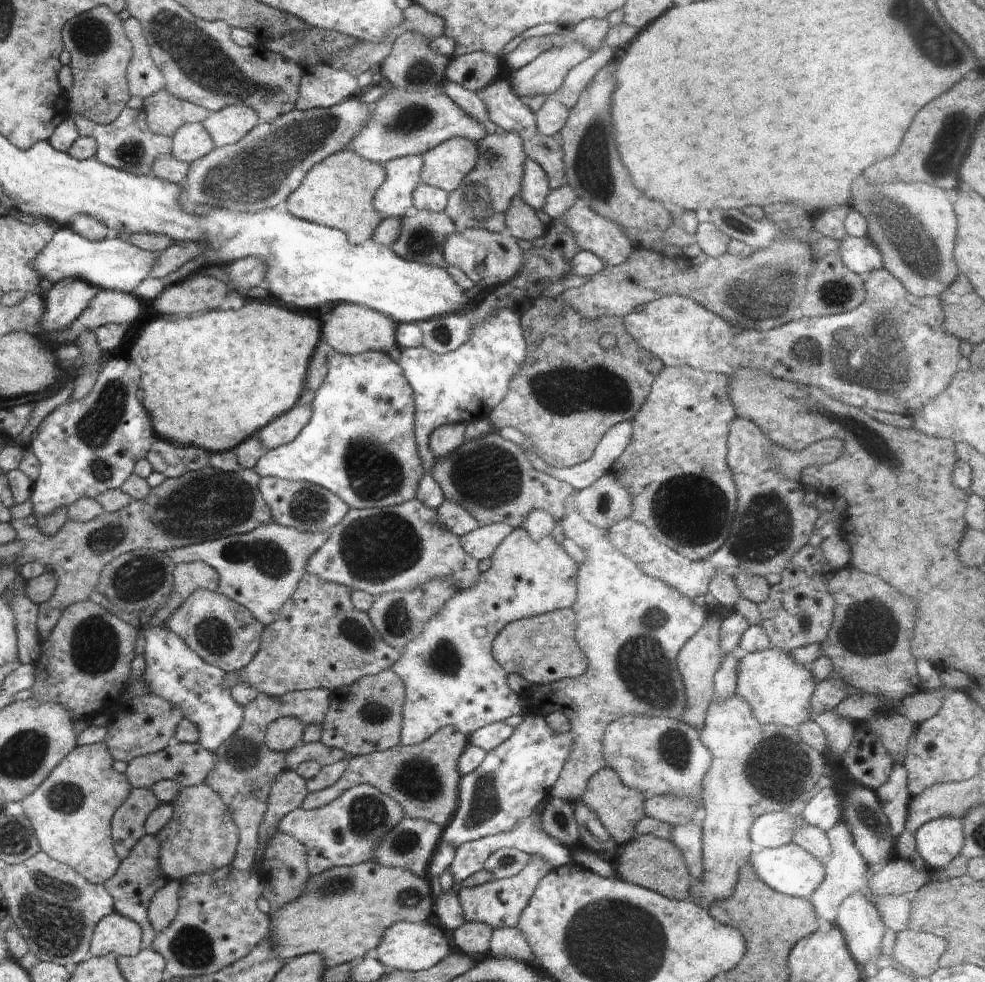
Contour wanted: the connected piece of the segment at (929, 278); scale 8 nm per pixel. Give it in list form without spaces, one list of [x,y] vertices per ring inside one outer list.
[[[870,184],[866,192],[858,192],[858,200],[854,200],[854,208],[858,212],[866,212],[866,220],[870,220],[868,236],[883,254],[884,270],[904,284],[904,288],[914,296],[940,296],[956,278],[958,268],[954,264],[954,240],[956,240],[956,216],[952,208],[952,200],[944,190],[930,184]]]

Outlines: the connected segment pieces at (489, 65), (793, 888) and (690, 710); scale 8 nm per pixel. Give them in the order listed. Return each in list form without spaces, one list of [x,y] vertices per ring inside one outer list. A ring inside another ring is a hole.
[[[472,52],[449,59],[444,72],[445,78],[470,91],[484,90],[488,84],[492,84],[505,73],[498,57],[488,52]]]
[[[792,842],[780,848],[755,848],[750,855],[746,856],[743,864],[748,864],[758,876],[758,880],[764,882],[768,888],[784,895],[808,900],[826,877],[824,864],[804,850],[802,846]]]
[[[714,612],[714,614],[708,616],[706,624],[688,640],[677,657],[677,668],[686,694],[686,710],[684,710],[684,716],[680,716],[678,720],[684,720],[684,723],[699,731],[704,728],[708,708],[714,701],[714,674],[718,672],[724,656],[722,650],[720,650],[720,642],[718,642],[723,618],[724,616],[720,612]]]

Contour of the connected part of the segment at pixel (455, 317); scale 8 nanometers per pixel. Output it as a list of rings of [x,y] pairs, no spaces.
[[[444,314],[422,320],[418,324],[422,332],[422,347],[436,354],[453,352],[470,338],[470,320],[466,314]]]

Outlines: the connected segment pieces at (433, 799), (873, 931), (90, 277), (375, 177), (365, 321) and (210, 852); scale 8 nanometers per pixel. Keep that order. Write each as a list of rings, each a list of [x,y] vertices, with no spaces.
[[[448,726],[434,732],[421,744],[400,744],[386,751],[352,757],[338,782],[319,792],[308,793],[300,808],[302,810],[322,808],[336,800],[348,788],[365,783],[392,798],[402,808],[405,817],[426,820],[445,828],[458,808],[458,786],[461,778],[458,758],[464,753],[468,744],[468,736]]]
[[[855,892],[841,903],[840,932],[846,936],[846,947],[858,964],[880,956],[880,942],[886,932],[876,908],[865,898],[865,892]]]
[[[64,226],[55,229],[53,240],[42,248],[32,264],[40,272],[40,276],[44,276],[53,284],[66,278],[74,278],[74,280],[84,280],[101,289],[134,292],[142,280],[150,277],[152,268],[158,262],[156,258],[158,253],[134,248],[126,238],[110,236],[98,242],[90,242],[73,232],[69,226]]]
[[[352,150],[339,151],[310,168],[300,187],[288,196],[282,208],[298,219],[342,230],[353,246],[367,244],[374,228],[383,220],[382,214],[374,210],[374,194],[384,180],[386,172],[382,165],[366,160]]]
[[[338,303],[330,314],[330,320],[324,324],[321,340],[334,352],[352,356],[368,351],[384,352],[397,346],[394,334],[397,322],[388,316],[353,303]]]
[[[205,783],[198,786],[184,787],[171,804],[172,819],[158,832],[160,842],[160,870],[168,880],[184,880],[192,874],[204,874],[230,866],[233,862],[240,832],[234,823],[234,816],[228,811],[220,796]]]

